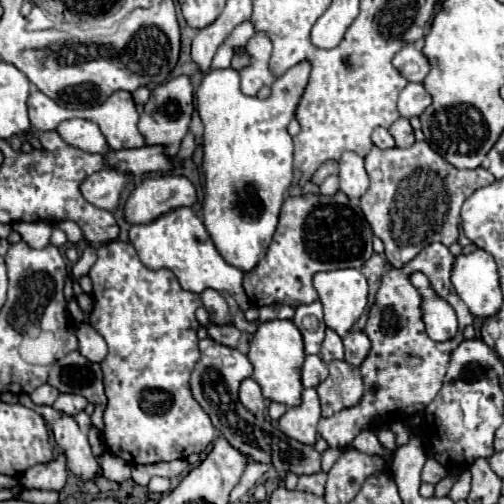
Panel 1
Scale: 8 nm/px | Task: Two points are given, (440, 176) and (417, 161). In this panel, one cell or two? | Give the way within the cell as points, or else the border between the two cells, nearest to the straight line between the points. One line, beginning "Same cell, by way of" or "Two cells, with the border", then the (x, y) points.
Same cell, by way of (426, 170)

